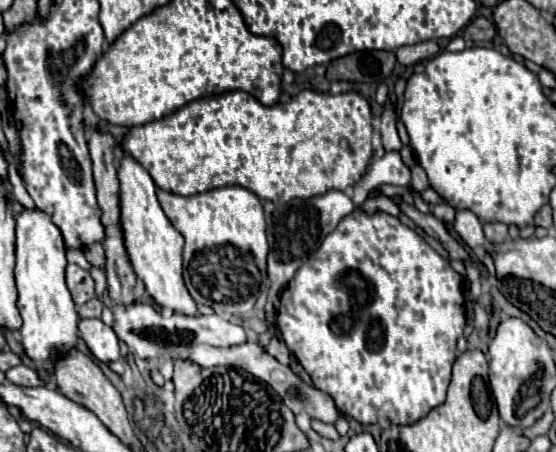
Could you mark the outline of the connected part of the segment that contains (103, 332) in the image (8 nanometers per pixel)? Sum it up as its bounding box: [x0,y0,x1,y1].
[79,318,119,362]

